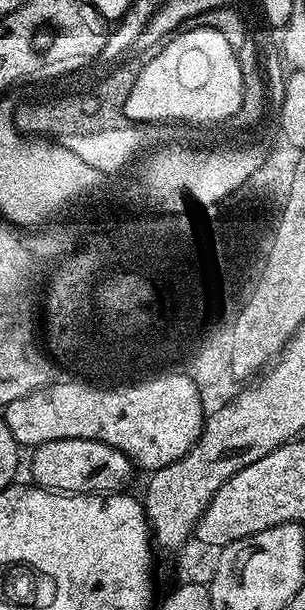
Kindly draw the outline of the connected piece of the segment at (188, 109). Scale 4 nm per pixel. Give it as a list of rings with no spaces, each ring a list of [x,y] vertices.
[[[209,27],[183,29],[164,44],[163,50],[141,71],[129,99],[124,115],[134,123],[192,121],[207,125],[210,121],[228,121],[241,107],[241,67],[233,47],[221,31]]]

